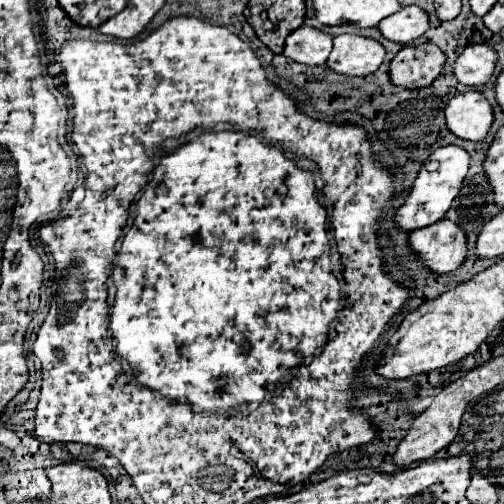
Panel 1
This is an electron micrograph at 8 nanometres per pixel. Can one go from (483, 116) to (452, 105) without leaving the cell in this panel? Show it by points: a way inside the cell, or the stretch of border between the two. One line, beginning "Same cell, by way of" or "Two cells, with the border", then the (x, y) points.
Same cell, by way of (468, 115)

